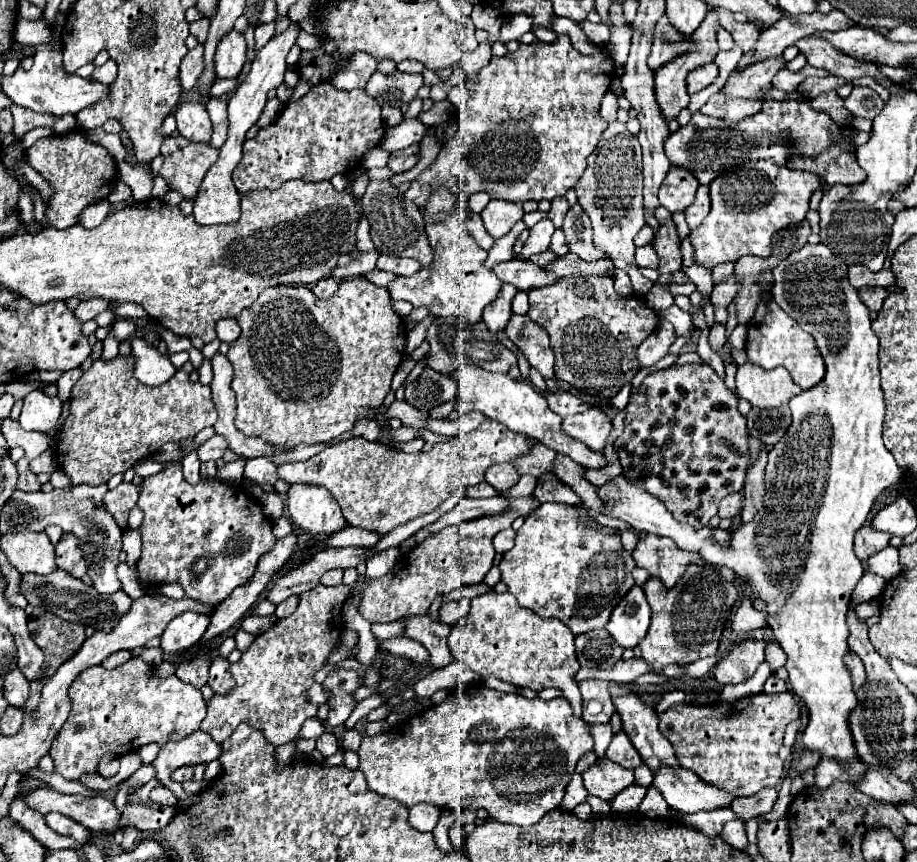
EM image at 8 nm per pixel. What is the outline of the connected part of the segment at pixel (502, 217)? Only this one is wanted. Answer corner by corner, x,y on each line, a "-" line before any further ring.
493,199
489,201
489,205
483,209
481,219
485,223
487,233
493,239
499,239
503,235
507,235
511,231
511,227
523,217
523,207
519,203
511,203
511,201
499,201

